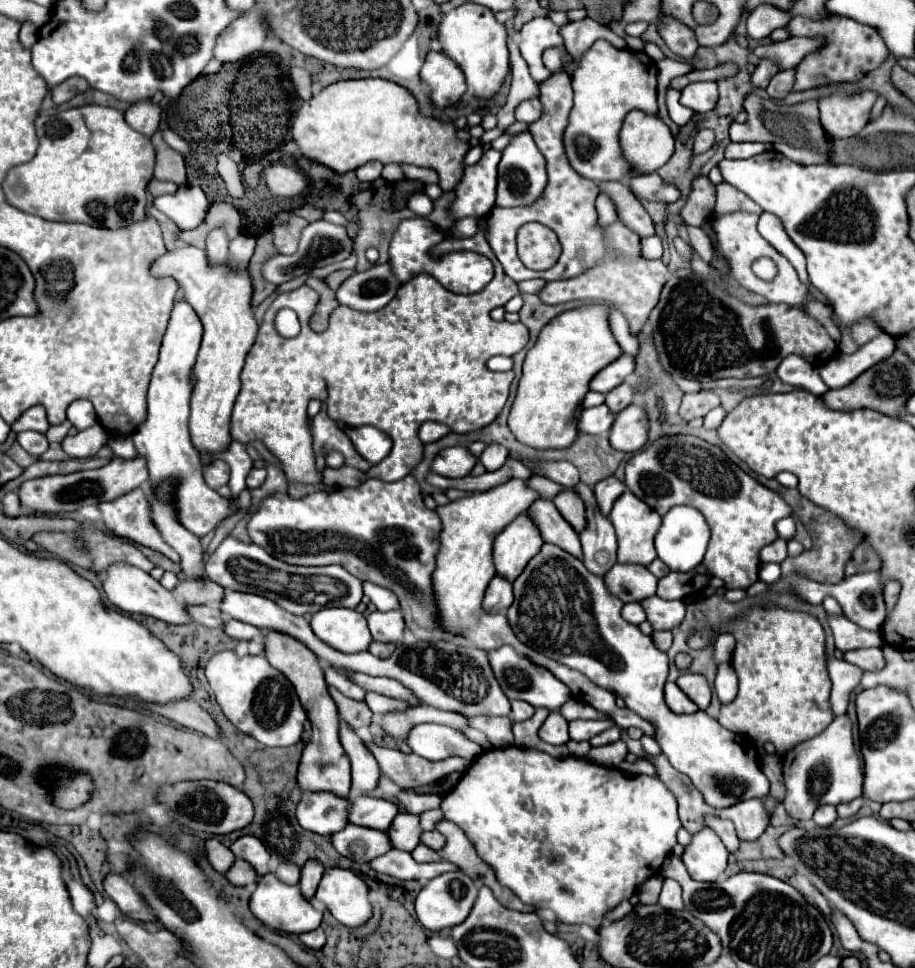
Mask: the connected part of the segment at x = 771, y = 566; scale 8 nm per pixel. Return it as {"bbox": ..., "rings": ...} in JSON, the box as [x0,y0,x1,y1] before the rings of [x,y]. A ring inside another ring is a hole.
{"bbox":[758,563,780,585],"rings":[[[762,563],[758,575],[760,575],[762,583],[774,585],[780,579],[780,565],[778,563]]]}

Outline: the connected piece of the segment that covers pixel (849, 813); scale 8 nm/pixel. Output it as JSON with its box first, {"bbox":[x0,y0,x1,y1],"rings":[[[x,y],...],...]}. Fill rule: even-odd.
{"bbox":[838,797,864,817],"rings":[[[858,797],[858,799],[850,801],[850,803],[842,803],[842,805],[838,805],[838,815],[840,817],[854,817],[862,805],[864,805],[862,797]]]}

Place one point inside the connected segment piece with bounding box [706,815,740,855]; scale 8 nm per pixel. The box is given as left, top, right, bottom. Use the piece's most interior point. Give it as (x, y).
(724, 829)

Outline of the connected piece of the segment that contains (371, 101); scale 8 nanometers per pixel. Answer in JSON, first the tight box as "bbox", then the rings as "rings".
{"bbox":[292,79,470,191],"rings":[[[384,79],[338,81],[306,101],[294,119],[292,139],[302,157],[320,163],[334,173],[348,173],[368,161],[410,163],[430,167],[440,177],[442,191],[452,191],[462,177],[462,159],[470,149],[456,139],[452,125],[422,117],[408,89]]]}

